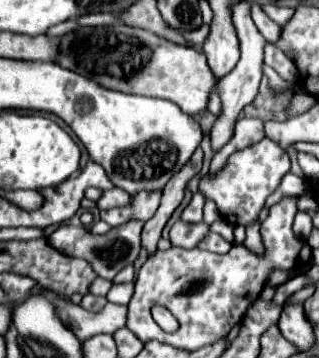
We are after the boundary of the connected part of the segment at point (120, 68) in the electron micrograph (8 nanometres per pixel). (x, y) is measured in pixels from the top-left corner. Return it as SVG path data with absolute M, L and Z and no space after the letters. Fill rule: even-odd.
M121 23L79 27L77 31L63 35L55 63L69 71L77 71L79 75L85 75L113 91L173 101L187 115L205 111L209 93L215 87L215 77L207 67L203 53L167 41L151 31Z

